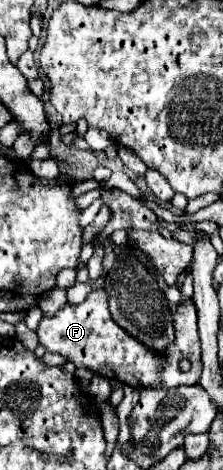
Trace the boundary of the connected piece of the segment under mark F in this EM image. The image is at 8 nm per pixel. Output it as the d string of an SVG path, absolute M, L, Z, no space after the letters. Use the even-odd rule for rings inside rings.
M95 290L81 304L67 304L55 316L45 316L39 322L37 336L39 344L45 346L47 352L61 354L65 360L73 362L77 368L87 368L95 374L101 374L109 380L117 380L121 384L133 388L177 388L183 384L197 384L201 376L201 348L197 334L197 308L193 302L171 304L171 320L175 328L175 340L161 352L153 348L145 348L143 342L129 336L109 312L107 292ZM189 360L191 370L181 372L179 362Z

